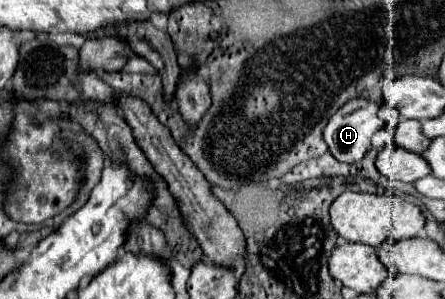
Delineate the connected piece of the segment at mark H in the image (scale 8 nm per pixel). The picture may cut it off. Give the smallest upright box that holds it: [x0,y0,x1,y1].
[323,97,385,163]

